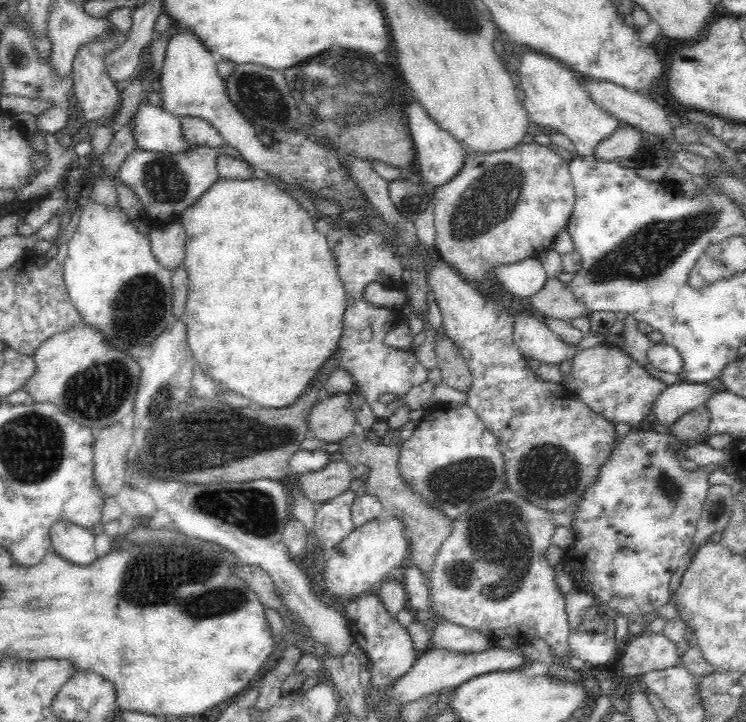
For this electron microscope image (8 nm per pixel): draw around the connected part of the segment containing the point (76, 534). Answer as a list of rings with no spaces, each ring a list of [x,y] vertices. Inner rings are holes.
[[[56,522],[50,536],[51,549],[57,556],[75,566],[95,562],[94,534],[72,522]]]

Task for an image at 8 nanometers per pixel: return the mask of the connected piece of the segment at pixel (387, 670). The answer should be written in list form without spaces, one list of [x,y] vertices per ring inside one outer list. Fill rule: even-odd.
[[[375,591],[346,601],[342,609],[352,637],[369,658],[371,683],[374,686],[386,686],[388,682],[400,678],[410,670],[410,666],[416,660],[412,639],[407,630],[397,622],[396,616],[388,614],[387,608]]]

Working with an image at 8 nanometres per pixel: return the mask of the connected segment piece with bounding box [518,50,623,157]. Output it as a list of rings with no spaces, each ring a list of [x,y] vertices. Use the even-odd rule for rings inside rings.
[[[532,50],[522,54],[518,73],[525,96],[523,107],[530,123],[547,133],[566,134],[576,147],[576,156],[586,157],[594,153],[600,141],[623,124],[592,100],[578,74],[572,74],[569,67],[558,62]]]

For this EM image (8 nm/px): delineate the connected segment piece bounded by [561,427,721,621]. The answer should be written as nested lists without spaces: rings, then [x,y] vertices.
[[[631,427],[626,434],[616,436],[616,442],[614,442],[614,446],[612,446],[612,452],[608,452],[610,456],[604,460],[602,466],[598,466],[598,474],[596,474],[594,482],[592,482],[590,487],[586,487],[587,490],[584,492],[581,500],[575,503],[570,509],[566,510],[573,519],[572,524],[568,528],[576,534],[577,538],[574,544],[563,552],[561,562],[571,567],[575,590],[584,590],[594,595],[594,597],[614,610],[615,616],[624,616],[629,621],[632,621],[632,618],[638,614],[644,615],[649,612],[654,612],[657,608],[669,602],[669,584],[671,578],[676,574],[676,570],[683,564],[686,554],[690,552],[694,538],[696,538],[698,520],[702,514],[703,505],[710,487],[708,474],[710,474],[712,470],[721,467],[719,465],[709,464],[708,466],[701,467],[699,470],[692,471],[684,469],[680,465],[682,456],[679,448],[680,445],[674,443],[672,437],[663,434],[663,429],[661,428],[652,431],[642,431],[636,427]]]

